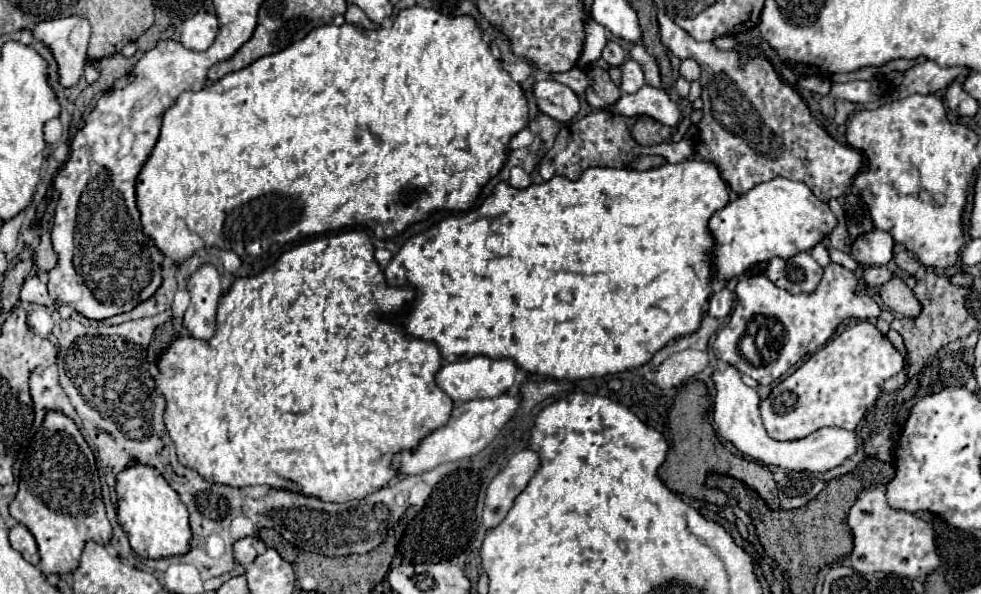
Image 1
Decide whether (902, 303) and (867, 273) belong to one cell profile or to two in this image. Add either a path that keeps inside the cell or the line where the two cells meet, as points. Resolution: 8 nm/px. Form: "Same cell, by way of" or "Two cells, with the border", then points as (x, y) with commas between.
Two cells, with the border (877, 289), (880, 286), (886, 284), (888, 280), (891, 280), (896, 275), (896, 273)

